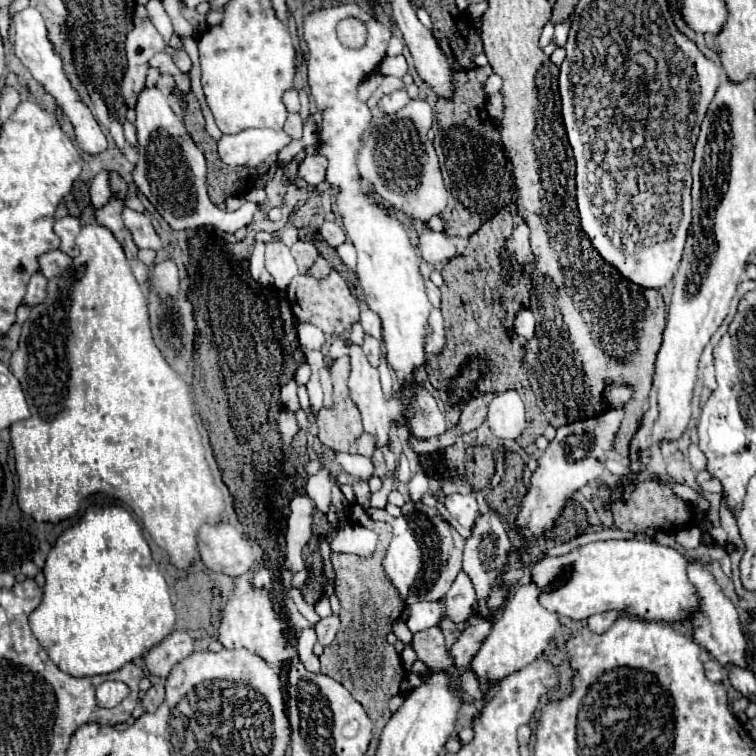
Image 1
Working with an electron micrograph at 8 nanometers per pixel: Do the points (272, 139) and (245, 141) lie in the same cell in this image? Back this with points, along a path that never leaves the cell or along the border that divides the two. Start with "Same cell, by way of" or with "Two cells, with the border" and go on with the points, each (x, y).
Same cell, by way of (258, 138)

